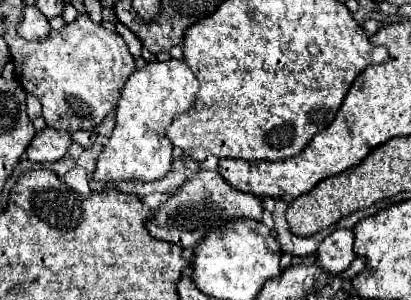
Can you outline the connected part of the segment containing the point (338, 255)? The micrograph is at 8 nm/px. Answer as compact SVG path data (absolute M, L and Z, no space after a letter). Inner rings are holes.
M350 229L332 231L316 249L316 265L330 275L338 275L356 257L352 251L354 233Z

